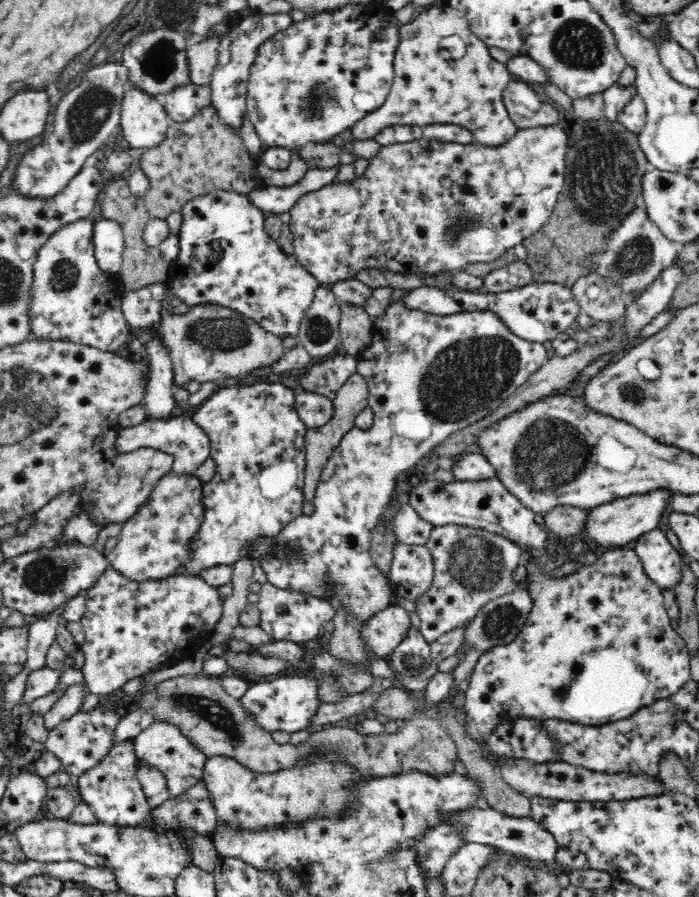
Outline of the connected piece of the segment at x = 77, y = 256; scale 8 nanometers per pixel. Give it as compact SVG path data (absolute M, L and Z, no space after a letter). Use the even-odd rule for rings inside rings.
M86 216L76 220L48 238L46 244L39 250L33 266L33 291L30 305L30 326L32 337L55 341L70 341L102 352L116 352L128 342L129 325L123 317L120 306L120 290L122 282L118 275L104 272L95 257L94 219Z

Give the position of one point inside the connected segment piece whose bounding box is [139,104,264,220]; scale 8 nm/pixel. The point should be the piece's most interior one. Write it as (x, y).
(202, 154)

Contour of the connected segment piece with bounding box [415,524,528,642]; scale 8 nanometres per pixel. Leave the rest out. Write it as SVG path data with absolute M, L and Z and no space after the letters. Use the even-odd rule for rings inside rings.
M447 524L433 527L430 538L425 544L431 552L435 569L434 584L426 596L417 600L416 609L421 620L420 632L423 638L430 642L462 626L466 620L477 617L479 611L488 602L516 590L518 584L513 582L512 573L517 570L521 560L526 559L527 551L520 545L503 536L488 532L484 529Z

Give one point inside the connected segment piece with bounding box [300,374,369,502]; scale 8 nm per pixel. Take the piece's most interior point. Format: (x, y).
(318, 444)

